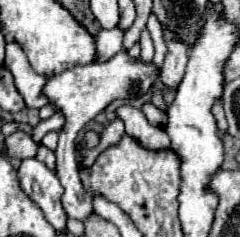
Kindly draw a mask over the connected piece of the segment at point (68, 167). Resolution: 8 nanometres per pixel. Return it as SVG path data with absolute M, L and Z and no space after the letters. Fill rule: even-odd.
M123 49L119 51L111 61L105 63L89 63L89 65L81 65L75 69L69 69L61 75L49 77L47 85L45 85L45 95L51 99L51 103L65 115L65 124L59 132L59 140L57 149L55 149L55 175L59 177L65 193L61 197L63 201L63 209L71 219L77 221L85 221L87 217L93 215L93 205L91 205L91 195L85 191L81 179L79 179L79 163L77 163L77 133L91 121L95 119L101 111L105 111L105 107L115 101L115 99L123 99L123 101L137 101L139 97L147 95L151 91L151 87L157 83L159 79L159 69L157 65L151 63L143 63L141 59L133 59L129 57L129 53Z

